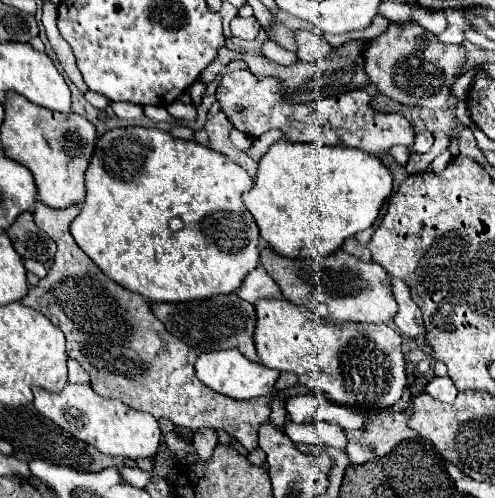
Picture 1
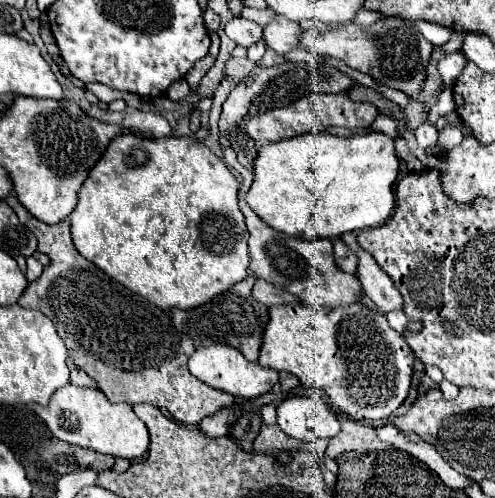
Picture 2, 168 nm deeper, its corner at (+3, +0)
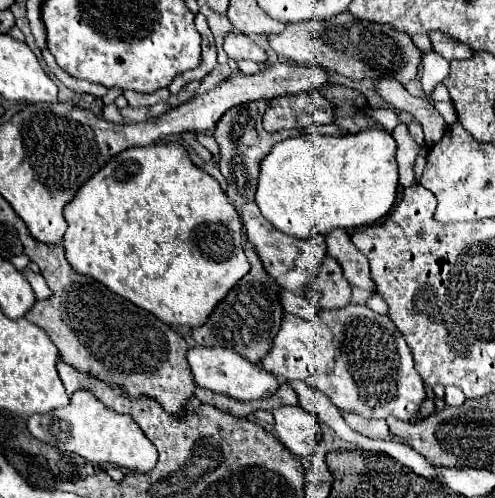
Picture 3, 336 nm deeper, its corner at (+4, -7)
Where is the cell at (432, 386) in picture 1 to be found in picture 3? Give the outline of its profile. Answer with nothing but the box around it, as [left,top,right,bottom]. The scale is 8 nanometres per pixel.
[444,385,466,407]

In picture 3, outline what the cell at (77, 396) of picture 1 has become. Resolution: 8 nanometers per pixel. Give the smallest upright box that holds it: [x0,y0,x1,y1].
[28,391,158,471]

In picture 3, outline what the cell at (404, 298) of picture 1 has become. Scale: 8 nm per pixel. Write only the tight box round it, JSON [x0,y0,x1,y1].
[326,229,376,293]

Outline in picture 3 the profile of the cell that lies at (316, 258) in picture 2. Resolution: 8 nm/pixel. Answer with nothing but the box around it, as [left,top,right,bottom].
[240,201,326,295]

